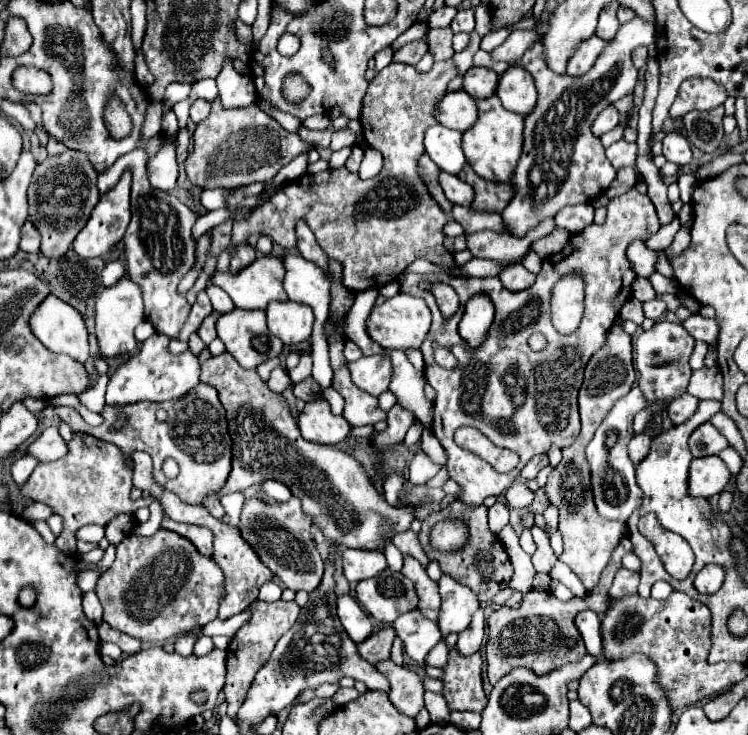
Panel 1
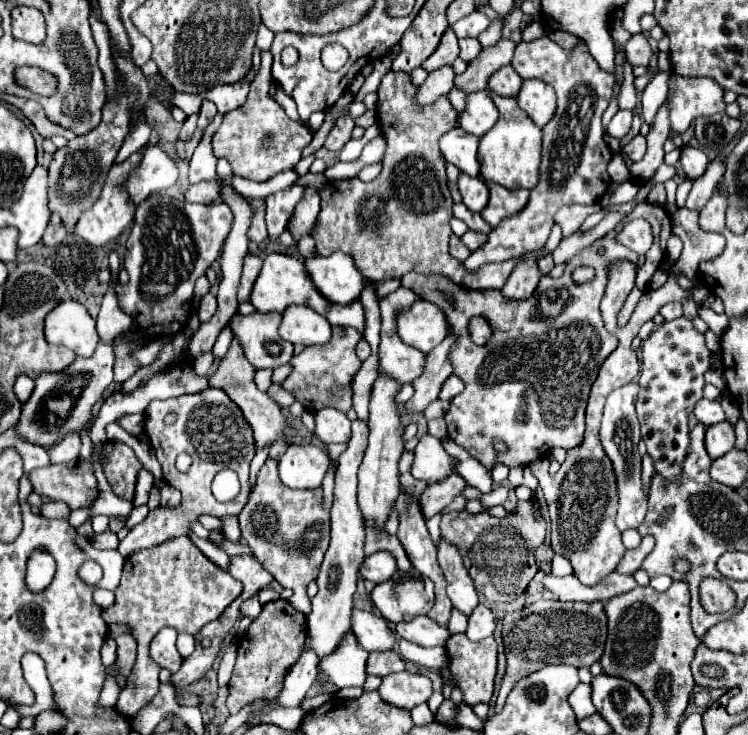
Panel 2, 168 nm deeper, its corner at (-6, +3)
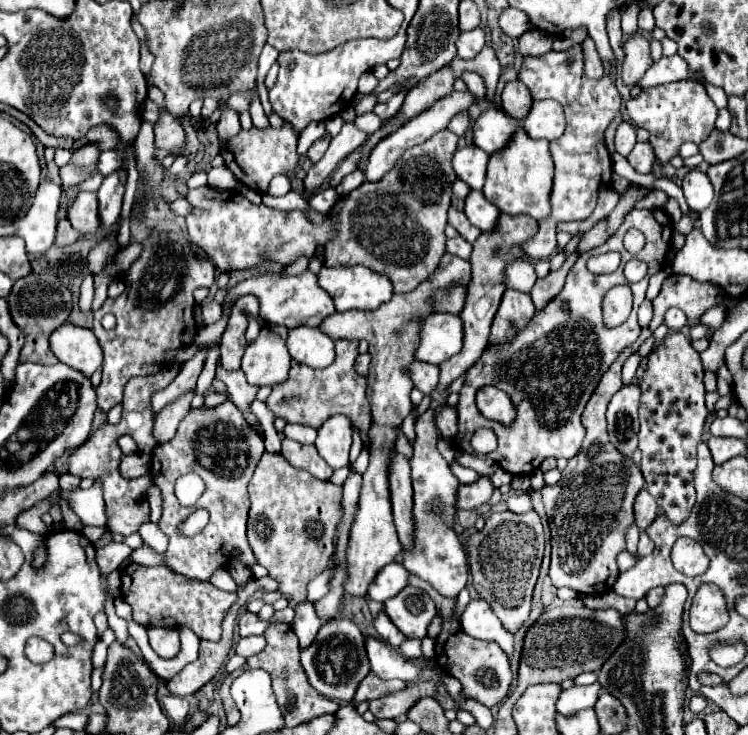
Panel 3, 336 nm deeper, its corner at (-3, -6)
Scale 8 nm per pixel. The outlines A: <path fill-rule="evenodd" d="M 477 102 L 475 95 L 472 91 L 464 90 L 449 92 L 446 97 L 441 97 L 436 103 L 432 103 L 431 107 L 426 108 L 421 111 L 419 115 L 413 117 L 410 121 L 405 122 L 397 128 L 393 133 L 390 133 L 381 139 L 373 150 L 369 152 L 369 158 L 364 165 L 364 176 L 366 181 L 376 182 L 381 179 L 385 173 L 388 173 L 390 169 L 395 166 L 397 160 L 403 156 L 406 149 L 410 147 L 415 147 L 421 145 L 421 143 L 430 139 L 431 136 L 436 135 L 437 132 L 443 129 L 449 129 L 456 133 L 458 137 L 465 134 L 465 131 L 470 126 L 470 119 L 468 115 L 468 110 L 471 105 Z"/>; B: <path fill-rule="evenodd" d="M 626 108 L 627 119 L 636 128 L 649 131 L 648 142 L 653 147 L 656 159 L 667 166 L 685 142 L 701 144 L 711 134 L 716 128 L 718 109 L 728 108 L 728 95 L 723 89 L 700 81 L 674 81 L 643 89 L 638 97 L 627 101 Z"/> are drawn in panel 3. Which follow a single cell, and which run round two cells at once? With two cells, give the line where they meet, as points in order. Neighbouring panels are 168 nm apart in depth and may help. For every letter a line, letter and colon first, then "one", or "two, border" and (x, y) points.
A: two, border (466, 112), (463, 111), (454, 115), (446, 124), (447, 127)
B: two, border (705, 84), (705, 90), (717, 109)

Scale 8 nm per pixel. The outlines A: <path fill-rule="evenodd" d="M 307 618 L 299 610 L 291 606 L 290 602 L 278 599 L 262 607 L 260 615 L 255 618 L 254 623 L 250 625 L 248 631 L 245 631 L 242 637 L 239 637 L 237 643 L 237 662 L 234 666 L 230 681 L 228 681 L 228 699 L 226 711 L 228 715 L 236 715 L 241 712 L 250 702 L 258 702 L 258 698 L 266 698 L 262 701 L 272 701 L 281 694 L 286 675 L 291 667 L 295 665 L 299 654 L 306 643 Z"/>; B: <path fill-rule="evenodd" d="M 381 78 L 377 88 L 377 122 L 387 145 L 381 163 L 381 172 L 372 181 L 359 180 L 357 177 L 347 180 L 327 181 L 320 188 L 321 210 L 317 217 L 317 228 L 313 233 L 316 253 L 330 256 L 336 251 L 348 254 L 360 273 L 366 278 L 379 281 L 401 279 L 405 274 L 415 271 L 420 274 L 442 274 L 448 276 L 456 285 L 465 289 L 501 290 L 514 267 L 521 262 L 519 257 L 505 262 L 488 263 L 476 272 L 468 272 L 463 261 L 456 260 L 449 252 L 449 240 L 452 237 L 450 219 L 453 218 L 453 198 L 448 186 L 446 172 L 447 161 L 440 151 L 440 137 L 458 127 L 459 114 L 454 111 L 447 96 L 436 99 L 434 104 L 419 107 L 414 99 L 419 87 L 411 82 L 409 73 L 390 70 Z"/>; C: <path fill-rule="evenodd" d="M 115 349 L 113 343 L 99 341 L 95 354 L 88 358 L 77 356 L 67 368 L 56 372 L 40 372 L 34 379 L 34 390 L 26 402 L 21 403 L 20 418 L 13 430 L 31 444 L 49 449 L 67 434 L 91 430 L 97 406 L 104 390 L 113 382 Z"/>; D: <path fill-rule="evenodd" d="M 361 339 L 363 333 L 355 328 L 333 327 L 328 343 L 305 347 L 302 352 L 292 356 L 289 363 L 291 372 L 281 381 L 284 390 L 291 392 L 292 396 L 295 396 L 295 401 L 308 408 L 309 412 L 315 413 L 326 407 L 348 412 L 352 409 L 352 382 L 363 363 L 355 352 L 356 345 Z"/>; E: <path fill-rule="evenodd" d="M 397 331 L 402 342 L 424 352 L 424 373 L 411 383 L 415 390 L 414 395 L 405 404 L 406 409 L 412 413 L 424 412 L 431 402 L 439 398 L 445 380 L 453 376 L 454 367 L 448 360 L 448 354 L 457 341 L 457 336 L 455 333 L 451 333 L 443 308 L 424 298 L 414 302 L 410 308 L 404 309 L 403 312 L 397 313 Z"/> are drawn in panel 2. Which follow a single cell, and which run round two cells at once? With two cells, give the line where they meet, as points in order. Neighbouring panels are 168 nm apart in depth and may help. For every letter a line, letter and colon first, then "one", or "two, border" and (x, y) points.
A: one
B: one
C: one
D: one
E: two, border (451, 333), (438, 344), (425, 355)

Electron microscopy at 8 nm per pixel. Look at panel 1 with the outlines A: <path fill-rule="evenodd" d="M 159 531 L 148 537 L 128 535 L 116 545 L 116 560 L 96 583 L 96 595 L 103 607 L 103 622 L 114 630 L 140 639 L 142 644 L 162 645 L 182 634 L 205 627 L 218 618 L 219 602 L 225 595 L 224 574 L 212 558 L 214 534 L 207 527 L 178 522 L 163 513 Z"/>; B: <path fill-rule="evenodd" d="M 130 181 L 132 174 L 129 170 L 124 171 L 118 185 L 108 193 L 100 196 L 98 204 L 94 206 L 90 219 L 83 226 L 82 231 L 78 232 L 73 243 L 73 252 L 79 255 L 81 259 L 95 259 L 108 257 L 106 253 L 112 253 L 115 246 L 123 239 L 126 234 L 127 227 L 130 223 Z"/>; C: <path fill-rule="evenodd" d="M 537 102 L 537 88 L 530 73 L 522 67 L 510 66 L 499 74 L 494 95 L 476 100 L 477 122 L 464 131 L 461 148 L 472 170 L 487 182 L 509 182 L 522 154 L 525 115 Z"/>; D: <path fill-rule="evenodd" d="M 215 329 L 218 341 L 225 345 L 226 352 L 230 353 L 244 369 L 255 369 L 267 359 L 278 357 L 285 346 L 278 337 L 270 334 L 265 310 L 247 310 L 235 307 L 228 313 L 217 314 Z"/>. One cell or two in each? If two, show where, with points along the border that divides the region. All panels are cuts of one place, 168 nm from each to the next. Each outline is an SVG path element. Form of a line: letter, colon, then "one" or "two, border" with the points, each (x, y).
A: two, border (162, 528), (185, 536), (201, 554), (211, 557)
B: one
C: two, border (494, 94), (505, 108), (524, 116)
D: one

